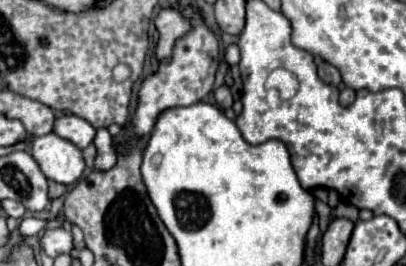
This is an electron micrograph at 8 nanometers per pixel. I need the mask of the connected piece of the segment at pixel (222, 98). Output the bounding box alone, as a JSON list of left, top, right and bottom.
[214,86,232,110]

